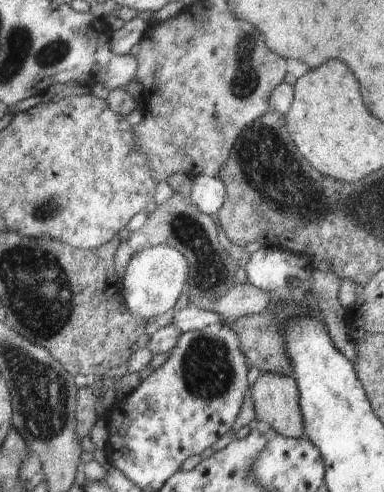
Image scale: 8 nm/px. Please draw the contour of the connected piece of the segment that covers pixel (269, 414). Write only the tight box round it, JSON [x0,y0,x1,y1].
[250,373,305,438]

